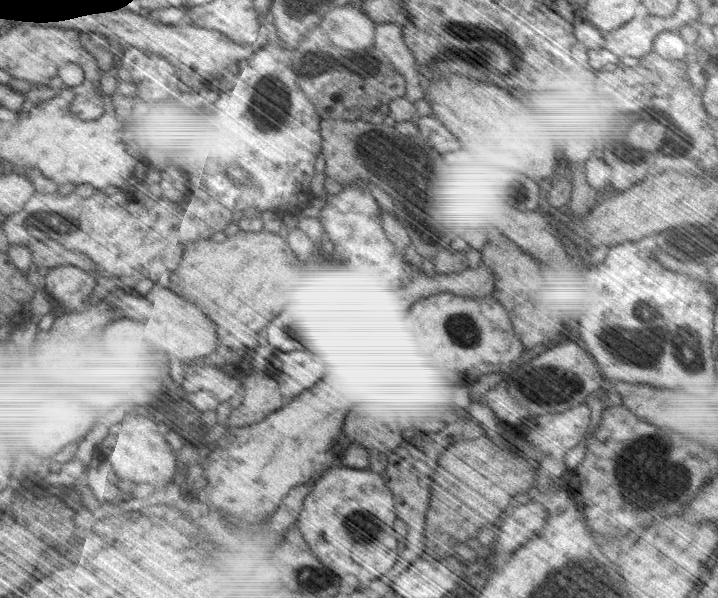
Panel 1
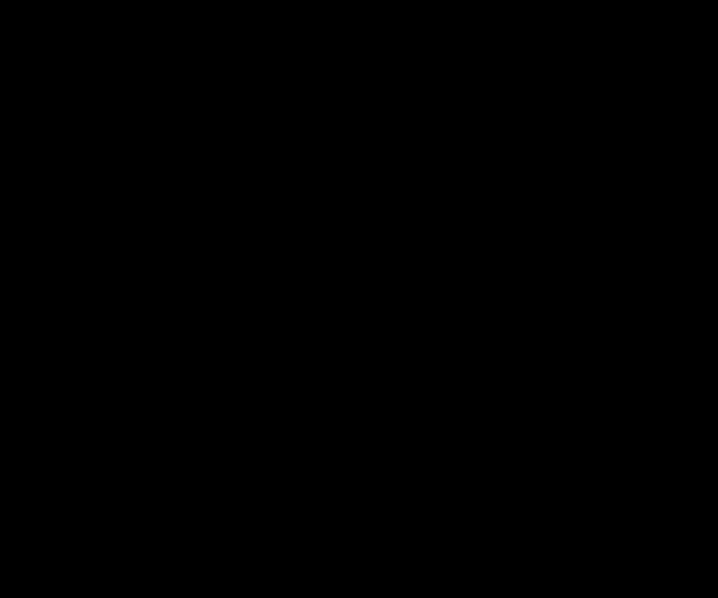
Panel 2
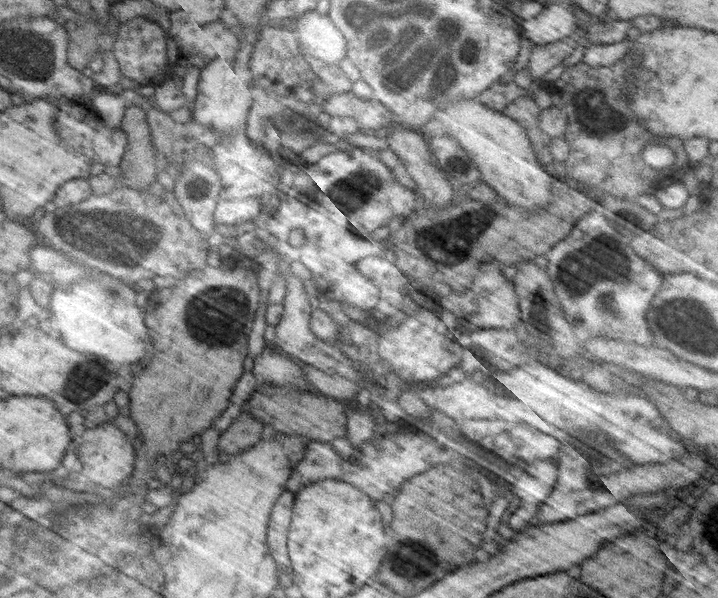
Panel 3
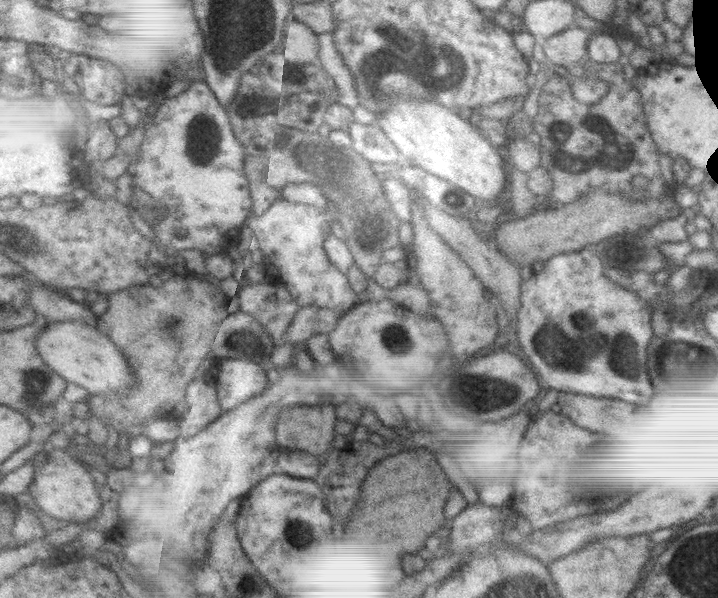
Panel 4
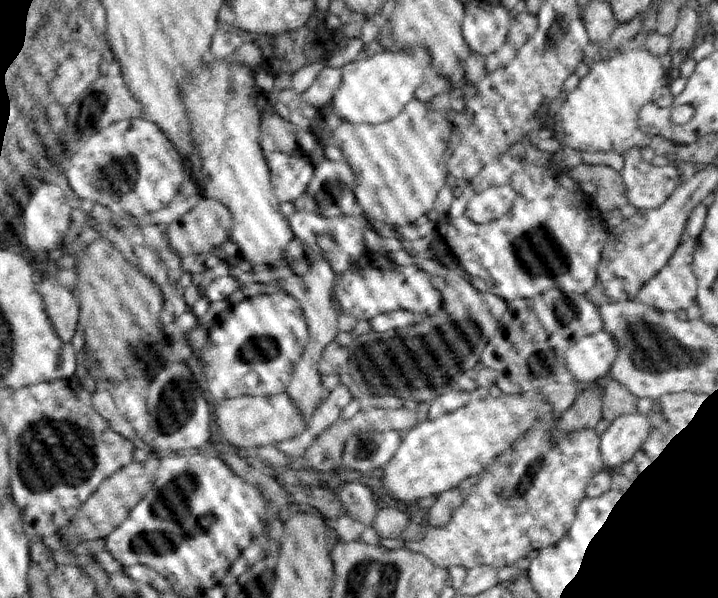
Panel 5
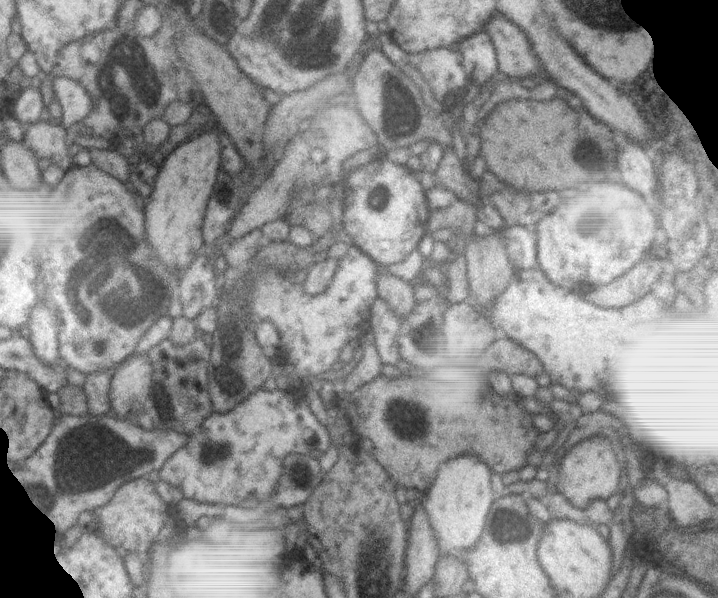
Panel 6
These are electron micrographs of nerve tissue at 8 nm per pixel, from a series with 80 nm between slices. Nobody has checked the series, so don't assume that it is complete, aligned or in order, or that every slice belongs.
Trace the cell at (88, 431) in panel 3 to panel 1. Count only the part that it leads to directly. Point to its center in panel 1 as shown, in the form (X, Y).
(135, 448)

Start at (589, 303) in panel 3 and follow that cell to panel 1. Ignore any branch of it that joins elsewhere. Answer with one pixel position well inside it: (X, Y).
(641, 324)

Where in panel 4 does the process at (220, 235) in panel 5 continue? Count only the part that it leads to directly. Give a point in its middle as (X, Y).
(306, 429)

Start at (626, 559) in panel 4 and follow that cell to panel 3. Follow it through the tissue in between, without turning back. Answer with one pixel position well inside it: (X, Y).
(629, 570)

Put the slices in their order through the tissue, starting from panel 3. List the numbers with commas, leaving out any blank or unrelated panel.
3, 6, 4, 1, 5

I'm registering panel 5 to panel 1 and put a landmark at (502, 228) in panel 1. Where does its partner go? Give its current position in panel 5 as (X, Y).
(340, 421)

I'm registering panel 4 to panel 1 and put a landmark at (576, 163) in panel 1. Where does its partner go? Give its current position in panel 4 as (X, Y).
(515, 172)

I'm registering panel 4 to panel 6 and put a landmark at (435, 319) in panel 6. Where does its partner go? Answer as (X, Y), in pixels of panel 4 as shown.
(260, 356)

